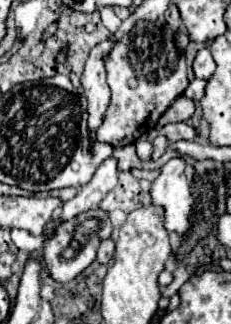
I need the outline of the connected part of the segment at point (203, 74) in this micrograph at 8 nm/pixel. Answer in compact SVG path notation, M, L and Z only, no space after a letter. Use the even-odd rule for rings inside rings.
M203 47L195 55L191 67L193 67L193 73L195 73L197 79L209 79L215 73L215 61L213 61L213 57L211 57L211 53L209 53L207 47Z

